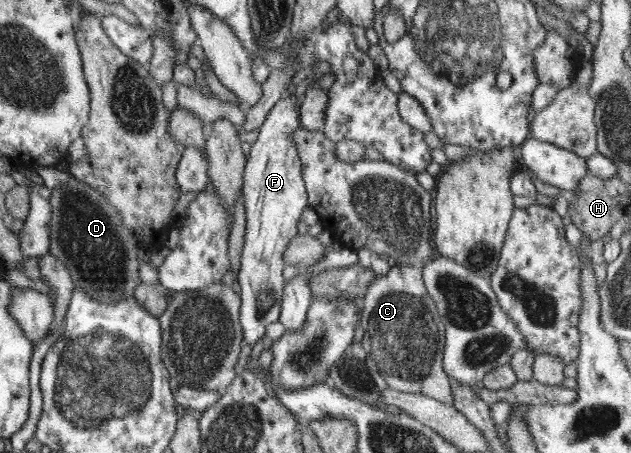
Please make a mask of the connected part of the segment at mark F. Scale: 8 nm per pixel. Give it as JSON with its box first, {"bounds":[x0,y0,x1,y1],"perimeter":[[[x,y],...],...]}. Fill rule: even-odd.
{"bounds":[238,93,308,347],"perimeter":[[[295,93],[282,98],[266,116],[259,127],[260,133],[254,144],[247,147],[247,160],[243,171],[242,195],[246,210],[246,229],[238,274],[241,312],[239,323],[243,328],[245,342],[252,347],[265,336],[269,324],[280,321],[281,304],[286,280],[283,277],[283,255],[291,240],[298,233],[297,223],[301,213],[308,207],[308,192],[302,177],[300,156],[292,134],[302,127],[299,122],[299,102]]]}

